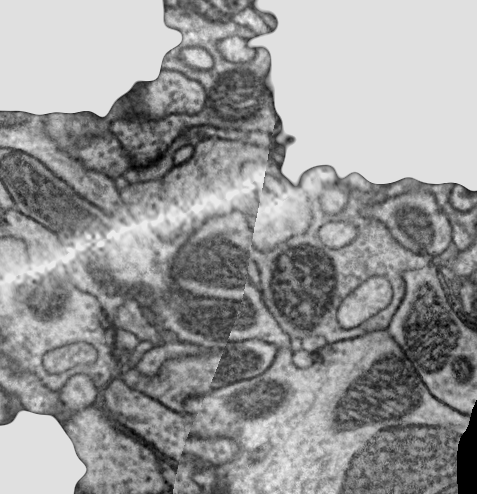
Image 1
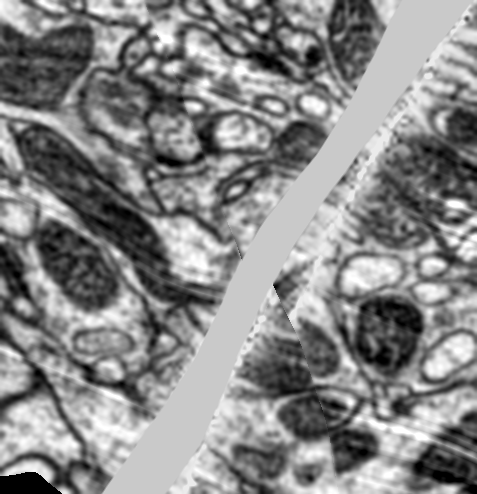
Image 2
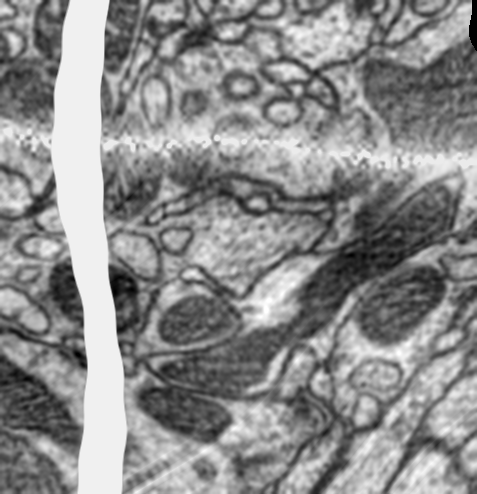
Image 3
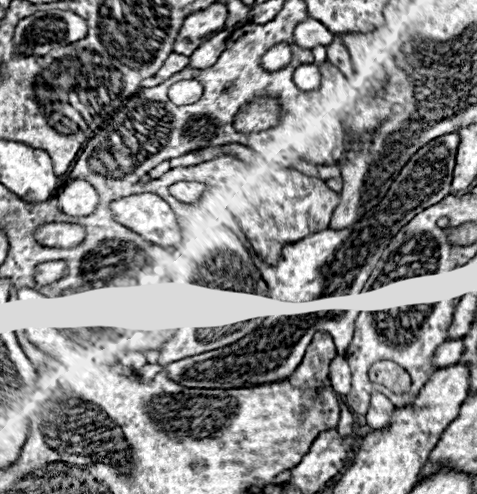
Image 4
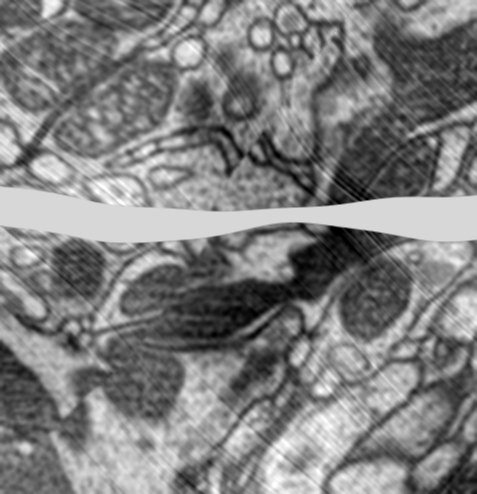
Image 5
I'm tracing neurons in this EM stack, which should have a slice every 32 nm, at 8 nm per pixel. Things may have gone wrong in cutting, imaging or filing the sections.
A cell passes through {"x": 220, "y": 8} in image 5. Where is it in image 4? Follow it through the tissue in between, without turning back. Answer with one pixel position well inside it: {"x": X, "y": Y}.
{"x": 205, "y": 57}

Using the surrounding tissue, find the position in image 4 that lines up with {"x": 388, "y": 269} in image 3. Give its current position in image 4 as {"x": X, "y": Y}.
{"x": 392, "y": 238}

